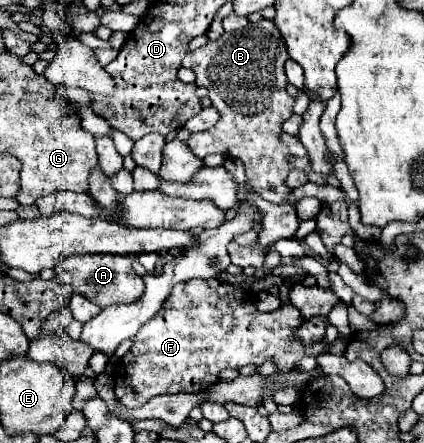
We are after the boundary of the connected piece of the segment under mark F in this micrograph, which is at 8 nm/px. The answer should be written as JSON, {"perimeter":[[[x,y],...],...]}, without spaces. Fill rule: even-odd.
{"perimeter":[[[189,279],[189,281],[173,287],[173,291],[167,297],[167,301],[163,303],[161,311],[139,329],[139,333],[135,337],[135,345],[131,347],[131,351],[125,357],[121,357],[121,361],[117,365],[117,373],[115,373],[115,395],[125,407],[141,407],[155,395],[195,393],[201,387],[205,387],[207,383],[213,383],[219,377],[219,371],[223,371],[223,369],[241,369],[245,365],[261,367],[265,361],[271,359],[277,365],[277,371],[287,373],[301,357],[307,357],[307,355],[315,355],[315,357],[321,353],[343,355],[349,335],[345,337],[339,333],[339,337],[335,339],[333,345],[329,345],[325,341],[319,341],[313,345],[299,343],[299,339],[295,337],[295,331],[303,325],[303,321],[305,319],[299,313],[299,309],[289,301],[273,313],[261,313],[255,307],[255,303],[251,299],[247,299],[245,289],[241,289],[237,285],[227,285],[217,279],[207,279],[207,281]],[[235,295],[239,295],[241,301],[235,301],[233,299]]]}

